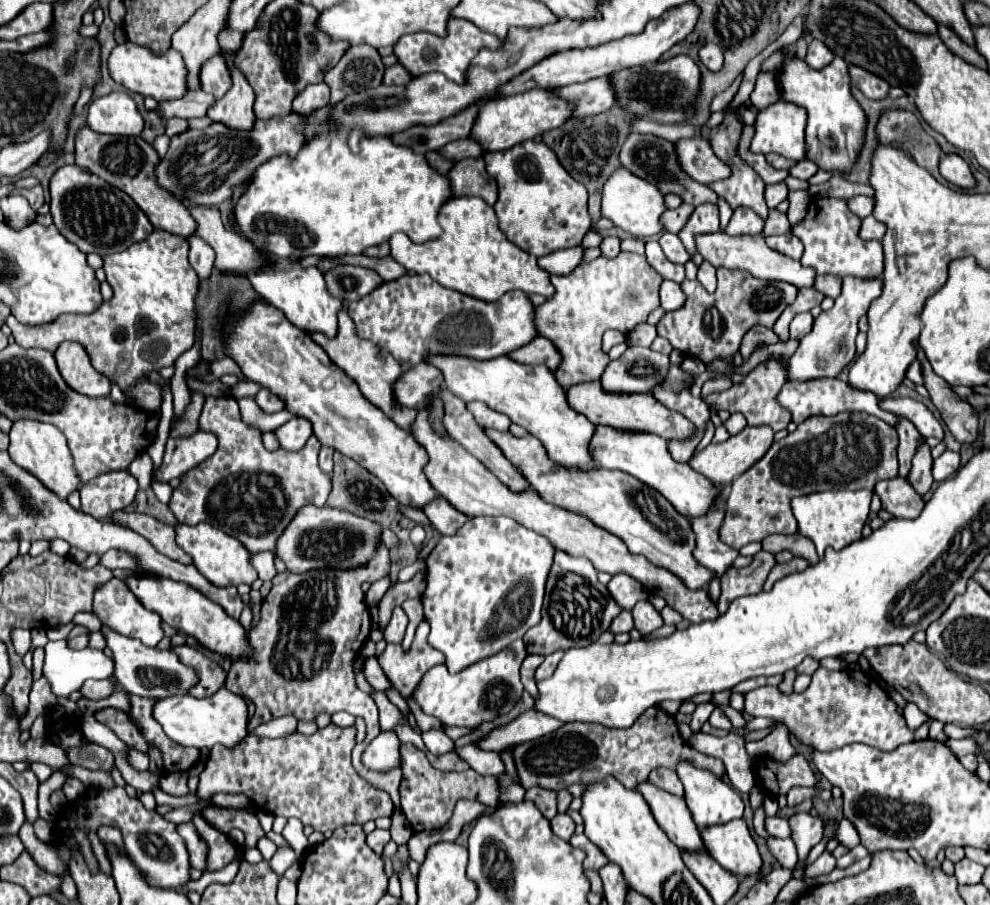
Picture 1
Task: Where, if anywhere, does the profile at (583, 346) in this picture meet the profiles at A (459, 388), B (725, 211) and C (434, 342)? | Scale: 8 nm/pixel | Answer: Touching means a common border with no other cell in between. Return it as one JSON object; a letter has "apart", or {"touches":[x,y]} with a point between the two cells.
{"A":{"touches":[558,382]},"B":"apart","C":{"touches":[535,322]}}

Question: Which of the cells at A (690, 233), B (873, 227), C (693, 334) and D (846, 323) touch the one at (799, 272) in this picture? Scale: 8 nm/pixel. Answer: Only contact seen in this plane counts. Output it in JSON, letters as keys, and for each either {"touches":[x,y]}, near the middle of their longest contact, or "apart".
{"A":{"touches":[703,234]},"B":"apart","C":{"touches":[758,278]},"D":"apart"}

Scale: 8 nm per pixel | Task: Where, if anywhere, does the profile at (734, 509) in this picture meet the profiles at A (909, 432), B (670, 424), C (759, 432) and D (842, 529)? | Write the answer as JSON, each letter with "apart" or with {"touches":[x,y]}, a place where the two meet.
{"A":{"touches":[897,450]},"B":"apart","C":{"touches":[751,466]},"D":{"touches":[821,491]}}

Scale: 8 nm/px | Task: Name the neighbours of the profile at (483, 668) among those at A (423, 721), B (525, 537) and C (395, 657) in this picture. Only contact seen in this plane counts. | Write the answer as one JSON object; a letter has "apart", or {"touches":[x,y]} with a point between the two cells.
{"A":{"touches":[424,711]},"B":{"touches":[480,660]},"C":{"touches":[424,675]}}

